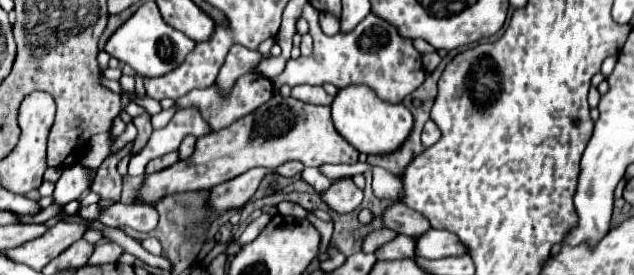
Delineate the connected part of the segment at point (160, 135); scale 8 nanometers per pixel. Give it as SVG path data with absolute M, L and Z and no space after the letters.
M196 107L180 109L172 117L172 121L166 127L154 131L150 141L146 143L146 147L136 157L132 157L132 161L128 165L127 175L145 176L145 168L148 165L148 161L158 159L158 157L162 157L166 153L178 151L178 147L180 147L180 143L182 143L182 139L186 135L194 135L198 139L198 137L204 137L208 133L212 133L212 129L202 119L202 115L200 115L200 111Z

